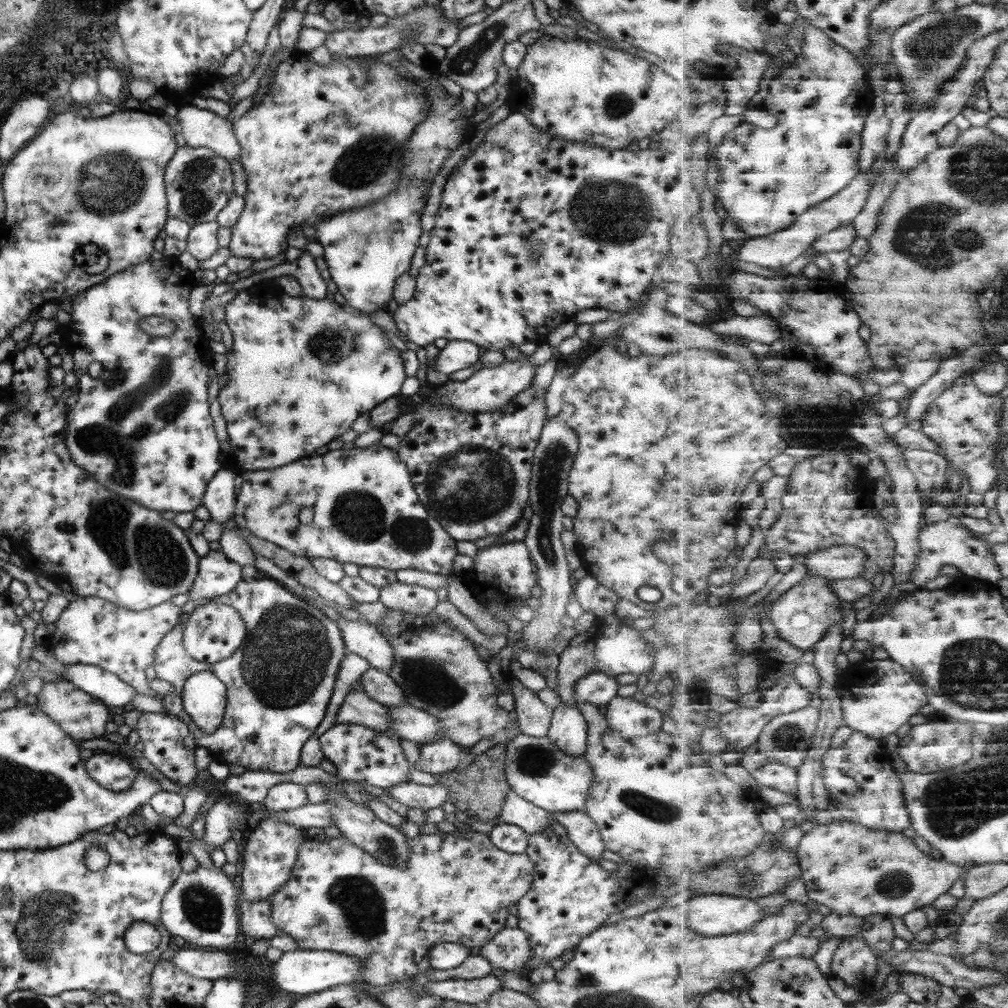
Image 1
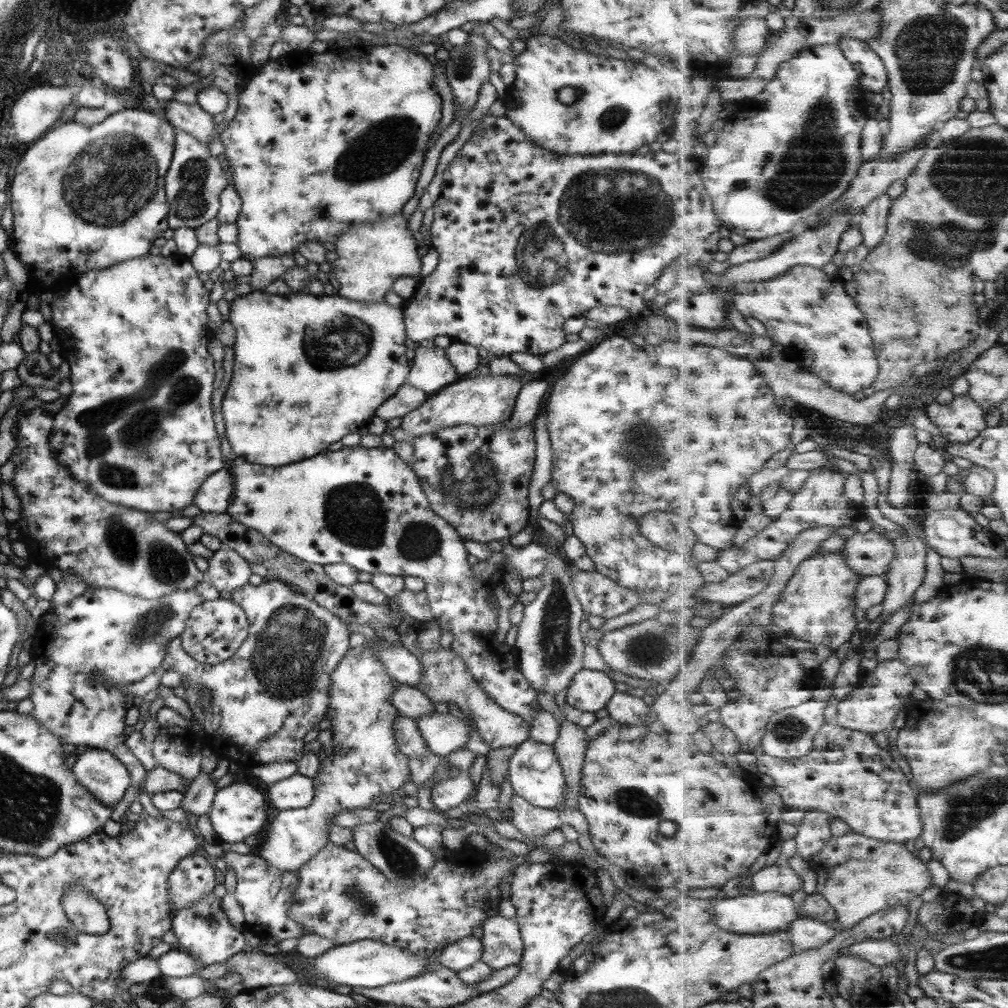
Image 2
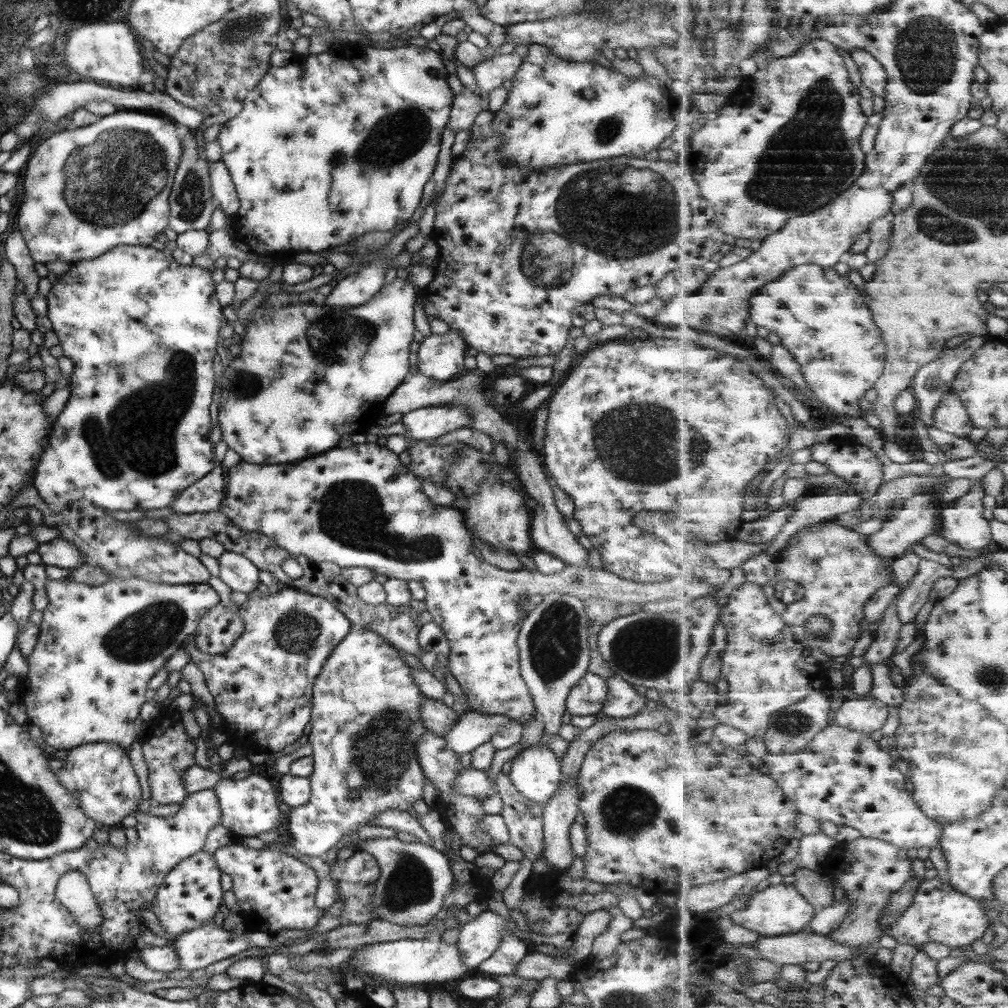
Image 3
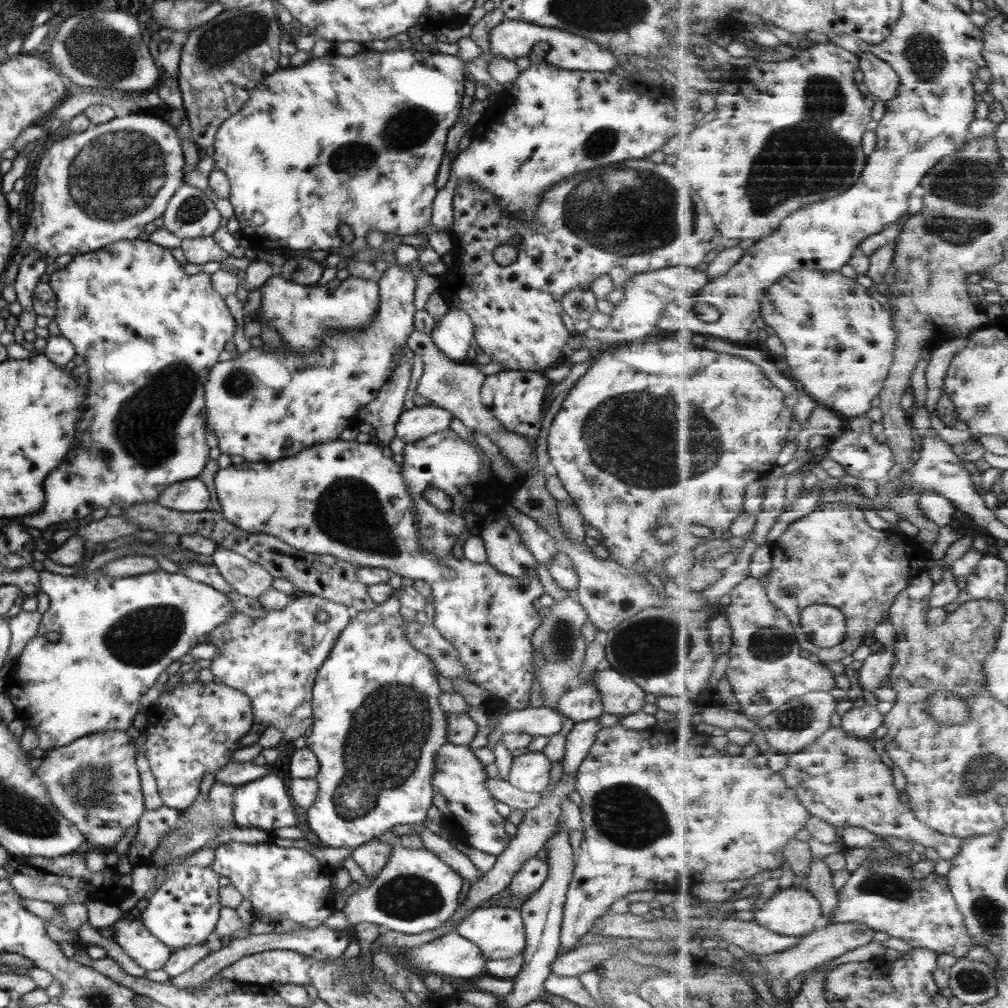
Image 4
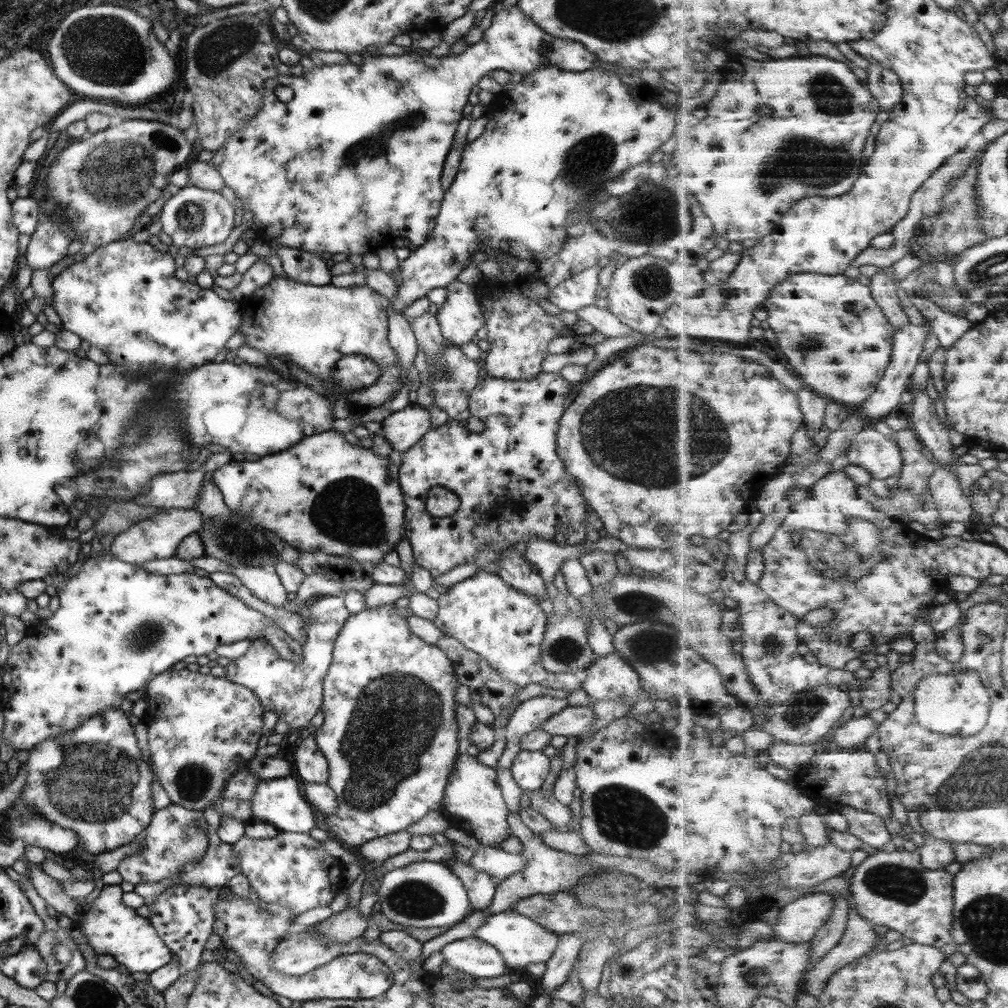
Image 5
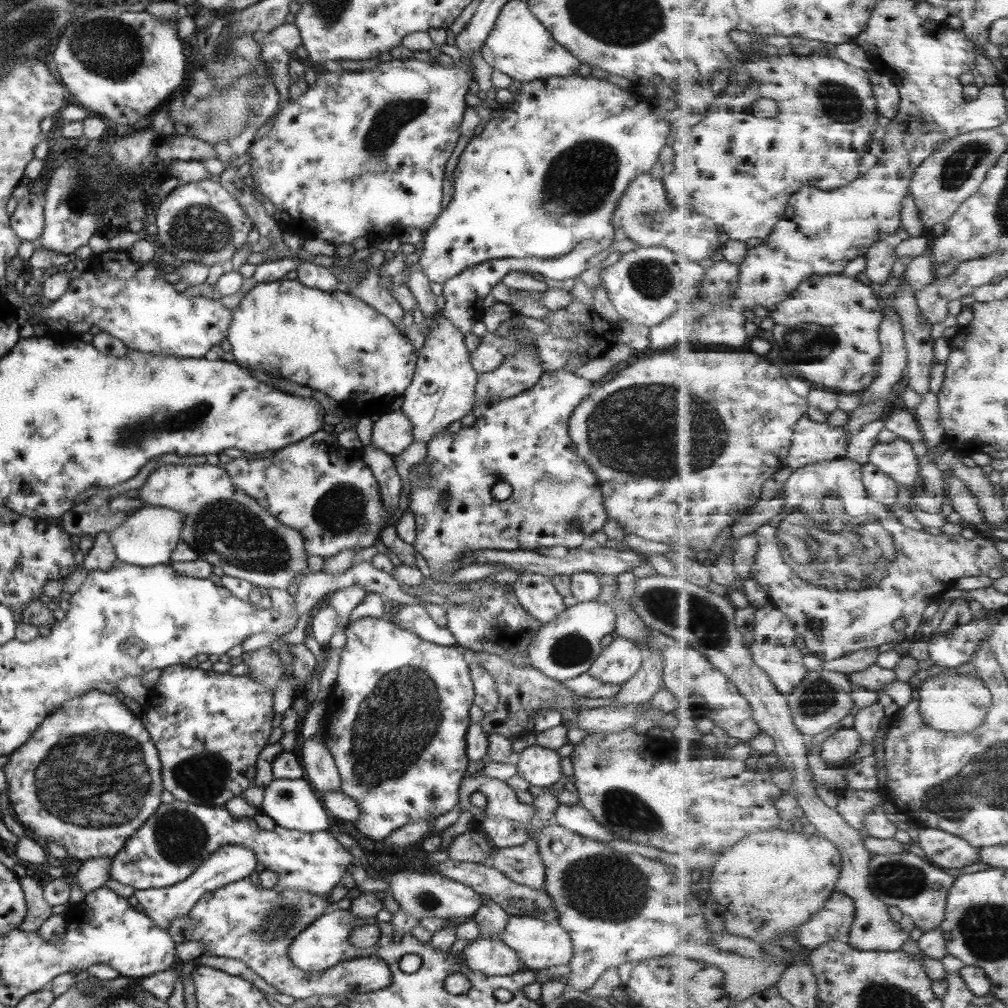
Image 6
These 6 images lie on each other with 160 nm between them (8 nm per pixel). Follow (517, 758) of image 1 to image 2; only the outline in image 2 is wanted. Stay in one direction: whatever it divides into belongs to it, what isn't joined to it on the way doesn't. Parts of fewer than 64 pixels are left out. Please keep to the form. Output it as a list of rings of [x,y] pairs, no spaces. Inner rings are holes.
[[[525,739],[515,747],[515,752],[508,760],[508,781],[513,795],[524,798],[531,806],[553,810],[564,802],[566,782],[562,768],[555,758],[552,745],[541,744],[533,739]]]

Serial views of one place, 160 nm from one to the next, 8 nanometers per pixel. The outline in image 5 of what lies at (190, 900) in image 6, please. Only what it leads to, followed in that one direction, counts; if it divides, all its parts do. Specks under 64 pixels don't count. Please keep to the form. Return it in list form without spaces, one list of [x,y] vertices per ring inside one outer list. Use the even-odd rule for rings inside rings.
[[[220,798],[211,801],[207,808],[204,808],[201,815],[207,825],[207,848],[202,859],[185,870],[185,873],[167,888],[173,886],[201,886],[207,890],[218,890],[225,887],[229,880],[241,874],[239,863],[232,855],[232,847],[218,839],[216,830],[220,825],[221,817],[211,810],[221,801]]]

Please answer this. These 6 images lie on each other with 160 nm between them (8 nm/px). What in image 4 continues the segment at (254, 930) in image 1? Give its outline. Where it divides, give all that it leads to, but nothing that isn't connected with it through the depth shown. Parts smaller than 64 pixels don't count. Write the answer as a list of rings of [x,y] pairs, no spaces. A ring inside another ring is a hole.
[[[272,840],[256,844],[229,841],[229,843],[217,844],[214,848],[211,866],[215,874],[229,879],[231,886],[243,897],[243,900],[249,902],[253,914],[269,917],[274,924],[287,920],[295,925],[313,925],[323,922],[335,912],[334,889],[331,888],[331,874],[334,870],[319,865],[312,854],[301,848],[279,847]]]

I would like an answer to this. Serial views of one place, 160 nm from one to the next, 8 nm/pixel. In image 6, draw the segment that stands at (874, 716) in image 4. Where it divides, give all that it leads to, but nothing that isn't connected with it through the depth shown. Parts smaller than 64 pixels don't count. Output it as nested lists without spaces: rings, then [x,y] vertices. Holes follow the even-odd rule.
[[[840,728],[822,742],[820,751],[829,766],[836,766],[838,762],[855,756],[861,744],[861,735],[855,728]]]

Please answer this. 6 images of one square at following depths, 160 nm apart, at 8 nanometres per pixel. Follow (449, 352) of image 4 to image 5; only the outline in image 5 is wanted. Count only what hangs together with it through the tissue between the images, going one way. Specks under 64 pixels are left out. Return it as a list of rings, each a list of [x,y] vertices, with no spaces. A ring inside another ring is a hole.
[[[453,280],[446,287],[445,302],[434,317],[448,345],[461,347],[485,323],[473,285]]]

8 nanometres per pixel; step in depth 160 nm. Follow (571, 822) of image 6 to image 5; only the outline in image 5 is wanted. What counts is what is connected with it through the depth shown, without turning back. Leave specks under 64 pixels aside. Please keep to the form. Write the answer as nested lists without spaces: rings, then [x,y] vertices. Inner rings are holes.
[[[528,791],[529,808],[536,810],[542,817],[545,817],[559,831],[569,831],[570,810],[555,800],[552,793],[543,791]]]

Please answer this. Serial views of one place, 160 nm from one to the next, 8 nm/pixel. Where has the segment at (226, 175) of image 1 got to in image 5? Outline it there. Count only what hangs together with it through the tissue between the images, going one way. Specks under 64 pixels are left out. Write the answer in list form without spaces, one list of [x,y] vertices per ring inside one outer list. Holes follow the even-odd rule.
[[[186,184],[164,202],[158,215],[163,234],[171,238],[173,247],[196,249],[223,242],[233,228],[234,214],[233,204],[228,203],[221,193]]]

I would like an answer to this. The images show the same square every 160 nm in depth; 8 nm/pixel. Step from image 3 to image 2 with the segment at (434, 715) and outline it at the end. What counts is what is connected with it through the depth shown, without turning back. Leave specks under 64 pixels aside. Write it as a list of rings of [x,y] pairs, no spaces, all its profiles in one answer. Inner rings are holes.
[[[394,682],[394,687],[388,696],[388,701],[397,714],[409,718],[417,718],[433,711],[433,704],[429,699],[415,687],[399,684]]]

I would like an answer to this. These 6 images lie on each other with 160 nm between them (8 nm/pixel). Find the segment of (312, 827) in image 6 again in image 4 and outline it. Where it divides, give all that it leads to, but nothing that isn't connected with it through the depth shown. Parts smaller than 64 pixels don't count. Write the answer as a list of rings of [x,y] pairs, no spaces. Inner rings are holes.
[[[272,772],[234,786],[231,793],[233,826],[237,828],[259,828],[271,832],[276,828],[295,826],[297,819],[293,813],[293,802],[290,800],[287,789],[281,778]]]

